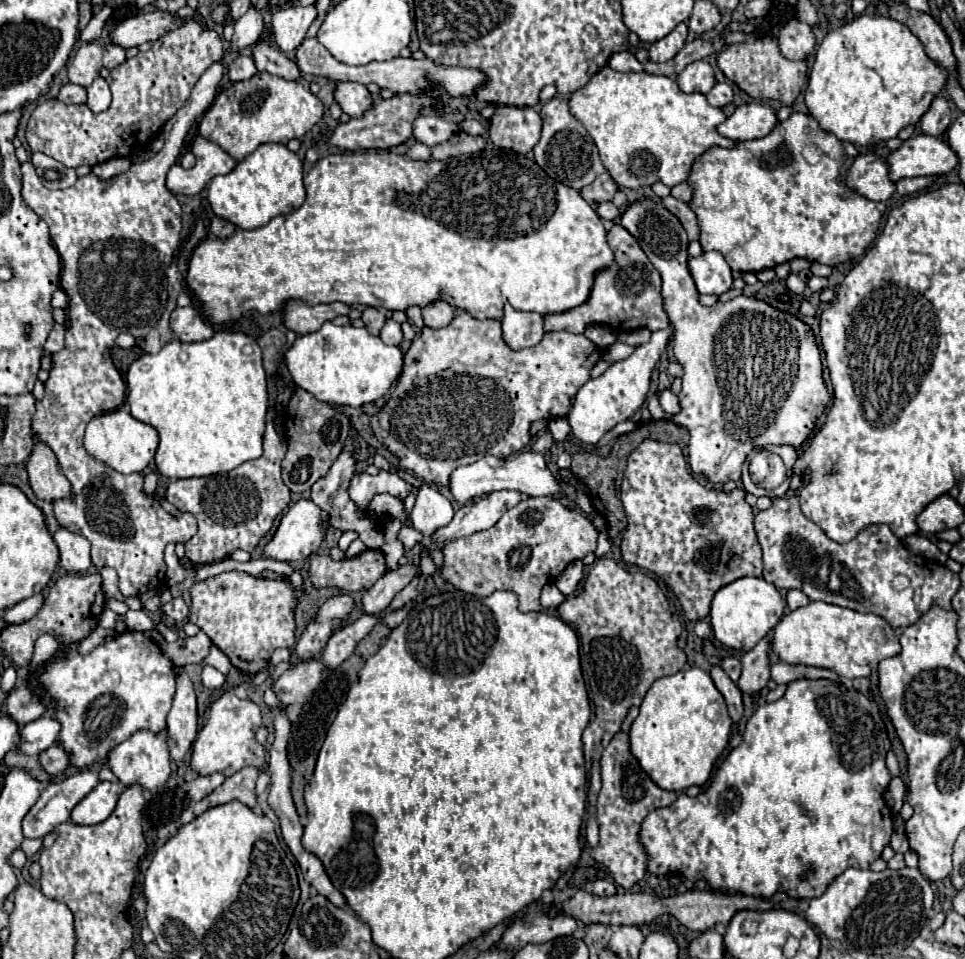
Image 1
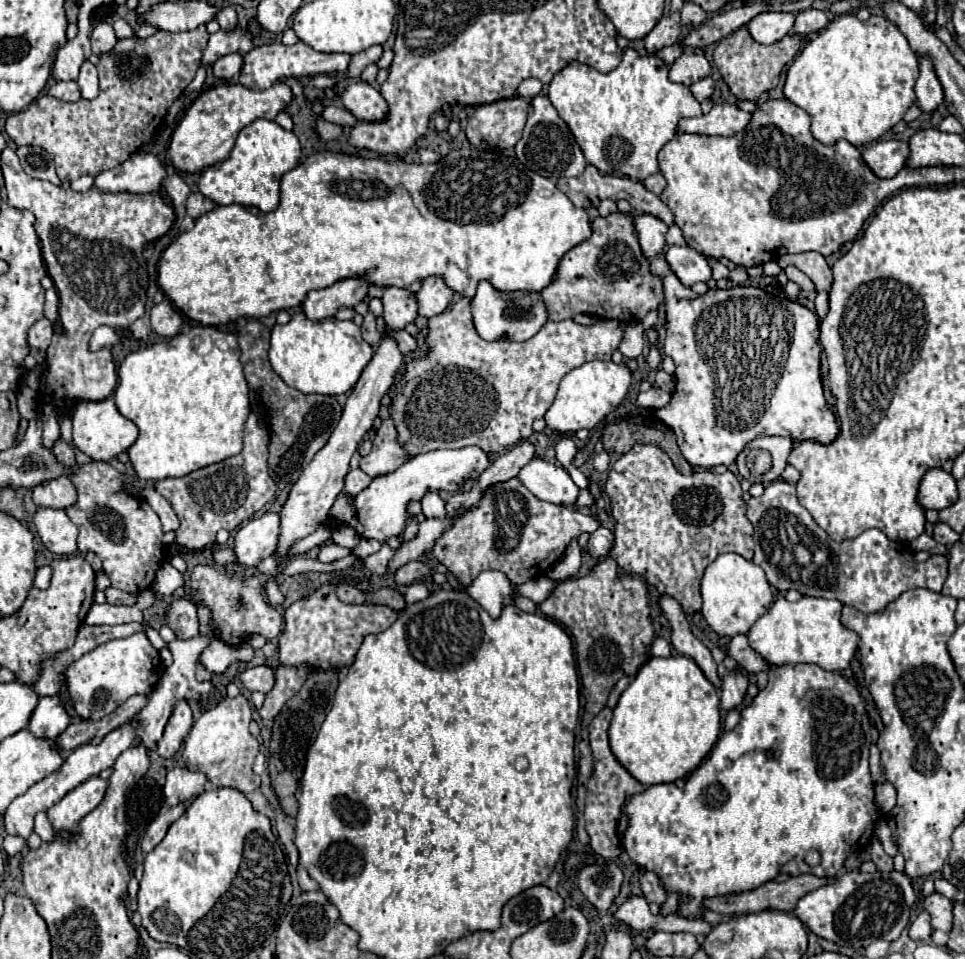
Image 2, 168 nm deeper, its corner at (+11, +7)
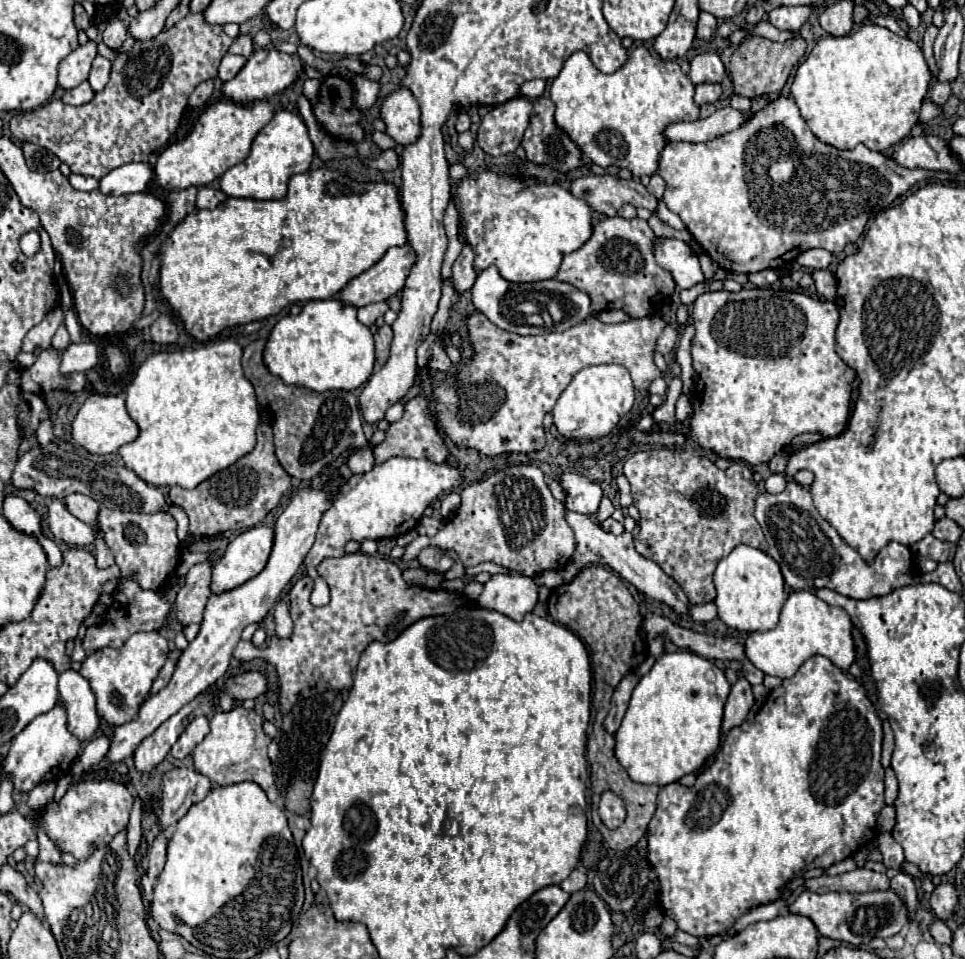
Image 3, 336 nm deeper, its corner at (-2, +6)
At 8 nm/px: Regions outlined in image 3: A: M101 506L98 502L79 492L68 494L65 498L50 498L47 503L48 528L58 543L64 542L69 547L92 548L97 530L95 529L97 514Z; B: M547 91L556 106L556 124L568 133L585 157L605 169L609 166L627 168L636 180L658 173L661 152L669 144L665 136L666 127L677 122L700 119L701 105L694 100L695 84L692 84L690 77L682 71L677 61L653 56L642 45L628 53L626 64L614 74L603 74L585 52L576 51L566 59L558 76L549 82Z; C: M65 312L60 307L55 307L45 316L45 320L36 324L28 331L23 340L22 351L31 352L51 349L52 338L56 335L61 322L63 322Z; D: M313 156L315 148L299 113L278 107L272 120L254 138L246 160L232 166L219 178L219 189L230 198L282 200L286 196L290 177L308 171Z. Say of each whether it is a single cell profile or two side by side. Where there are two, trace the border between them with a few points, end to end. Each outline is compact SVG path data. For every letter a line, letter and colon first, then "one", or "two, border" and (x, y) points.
A: two, border (61, 499), (63, 505), (75, 517), (94, 527)
B: one
C: one
D: one

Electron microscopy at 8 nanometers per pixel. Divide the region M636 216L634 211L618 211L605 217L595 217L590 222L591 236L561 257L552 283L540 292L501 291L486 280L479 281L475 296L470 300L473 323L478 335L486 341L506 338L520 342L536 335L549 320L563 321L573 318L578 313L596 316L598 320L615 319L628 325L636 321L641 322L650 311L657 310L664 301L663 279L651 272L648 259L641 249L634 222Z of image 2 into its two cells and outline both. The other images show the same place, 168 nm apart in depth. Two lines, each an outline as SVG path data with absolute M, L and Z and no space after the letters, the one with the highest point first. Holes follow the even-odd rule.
M618 211L605 217L595 217L590 222L591 236L561 257L552 283L540 291L550 321L563 321L578 313L584 313L596 316L598 320L615 319L628 325L636 321L641 322L650 311L658 309L664 301L663 279L651 272L648 259L641 249L634 222L636 216L634 211Z
M482 280L479 281L475 296L470 301L475 329L477 329L478 335L486 341L504 338L518 342L527 341L549 322L545 301L540 292L501 291L486 280Z

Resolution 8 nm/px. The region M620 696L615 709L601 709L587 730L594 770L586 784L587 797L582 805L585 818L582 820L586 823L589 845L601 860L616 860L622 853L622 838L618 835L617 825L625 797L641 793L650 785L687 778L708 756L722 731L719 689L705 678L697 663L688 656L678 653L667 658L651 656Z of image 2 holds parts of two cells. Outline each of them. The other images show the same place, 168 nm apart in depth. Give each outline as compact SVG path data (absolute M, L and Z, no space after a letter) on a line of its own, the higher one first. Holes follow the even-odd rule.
M651 656L620 696L609 724L609 745L615 759L644 788L687 778L721 734L719 689L688 656Z
M604 708L595 715L588 725L588 739L594 758L594 770L586 784L587 797L584 805L586 832L590 838L590 846L595 855L601 860L616 860L622 853L622 838L618 835L617 825L625 797L636 795L644 791L644 786L632 777L615 759L609 745L608 730L611 724L612 710Z

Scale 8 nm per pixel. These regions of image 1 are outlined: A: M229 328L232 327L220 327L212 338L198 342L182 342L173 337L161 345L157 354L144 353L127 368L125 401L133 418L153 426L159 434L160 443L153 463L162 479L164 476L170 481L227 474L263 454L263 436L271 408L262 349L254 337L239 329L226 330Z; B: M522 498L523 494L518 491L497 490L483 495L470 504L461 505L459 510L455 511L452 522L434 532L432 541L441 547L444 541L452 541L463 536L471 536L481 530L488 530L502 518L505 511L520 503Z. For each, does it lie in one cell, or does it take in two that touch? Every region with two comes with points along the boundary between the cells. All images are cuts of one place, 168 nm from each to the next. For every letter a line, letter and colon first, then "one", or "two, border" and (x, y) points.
A: one
B: one

